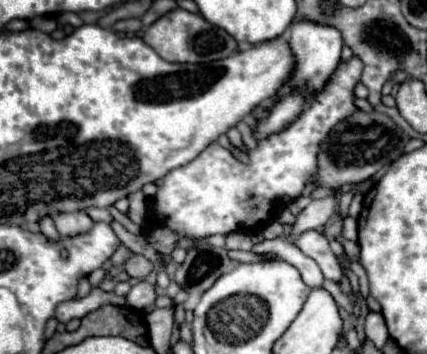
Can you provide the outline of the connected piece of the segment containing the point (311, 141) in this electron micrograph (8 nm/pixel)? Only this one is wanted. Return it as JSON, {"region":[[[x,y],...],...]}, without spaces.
{"region":[[[351,57],[347,63],[339,63],[335,75],[317,95],[315,103],[301,113],[301,117],[283,133],[271,135],[271,139],[259,141],[257,151],[249,151],[249,163],[239,163],[229,149],[217,143],[209,145],[191,163],[173,169],[163,179],[163,187],[157,191],[157,215],[169,229],[189,235],[207,237],[215,233],[231,233],[237,229],[261,231],[275,217],[273,199],[283,195],[299,197],[309,177],[317,171],[317,153],[321,141],[329,131],[357,107],[353,105],[353,89],[361,75],[361,61]]]}

